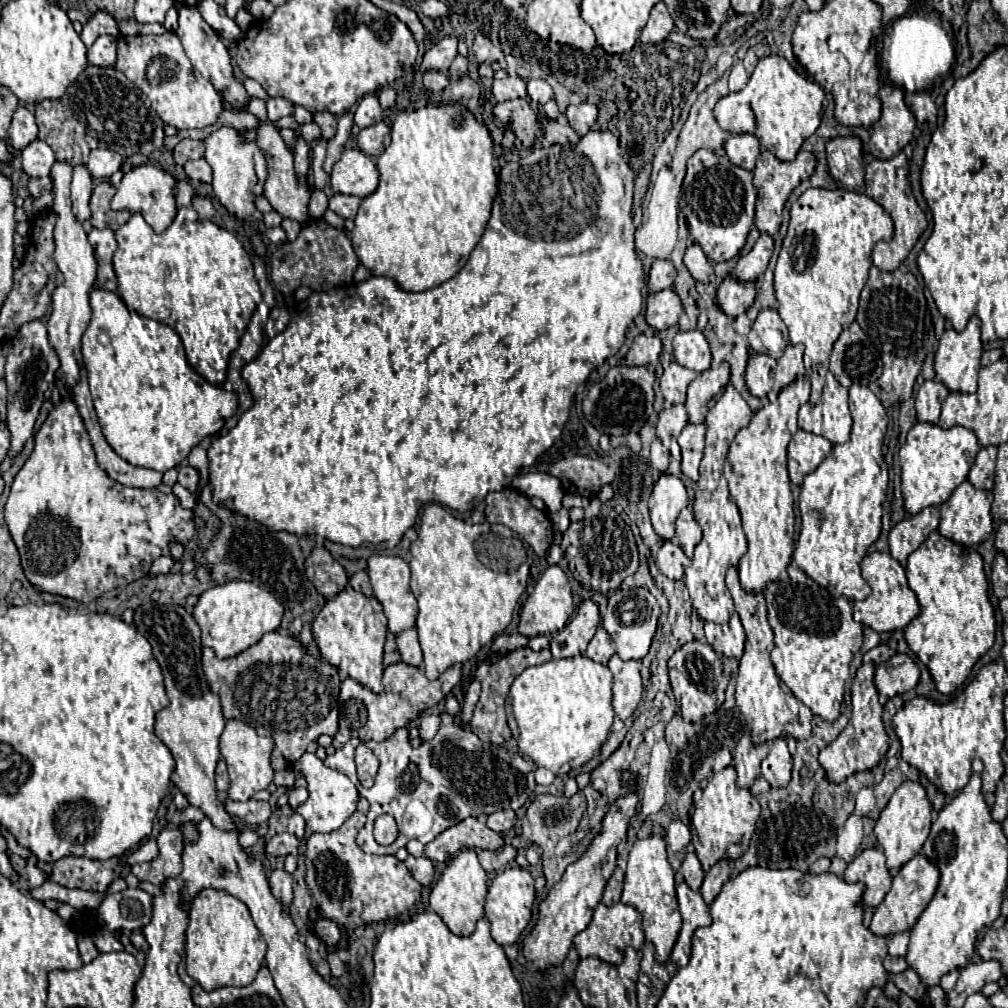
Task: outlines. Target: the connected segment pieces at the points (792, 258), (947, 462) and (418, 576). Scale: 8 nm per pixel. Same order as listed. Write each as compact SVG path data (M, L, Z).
M810 187L790 207L788 233L784 237L784 245L774 269L774 291L778 299L778 313L788 327L790 343L802 343L806 347L804 365L812 381L810 403L818 403L823 391L828 373L828 357L832 345L842 333L842 317L848 313L850 305L860 297L860 291L868 281L868 269L872 267L872 247L878 241L890 241L892 235L892 217L882 209L882 205L878 205L864 193Z
M916 423L906 437L906 443L900 449L900 465L902 465L902 497L904 509L910 517L920 513L930 505L940 505L954 493L954 489L966 481L966 473L974 463L980 445L972 431L964 427L940 429L930 423Z
M428 503L424 507L418 539L411 544L410 553L410 590L414 596L418 596L420 611L416 617L416 629L424 651L426 677L438 679L438 675L444 673L450 665L464 663L474 657L482 645L490 643L494 635L500 635L510 625L516 601L526 590L533 555L528 553L526 560L526 547L512 529L504 525L492 525L488 521L470 525L448 513L438 503Z

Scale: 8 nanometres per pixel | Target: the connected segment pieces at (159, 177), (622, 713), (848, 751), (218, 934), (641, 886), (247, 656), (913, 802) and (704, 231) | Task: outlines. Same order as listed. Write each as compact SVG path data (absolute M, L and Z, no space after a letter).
M140 165L140 167L134 167L132 171L128 171L122 177L122 181L118 185L118 191L112 199L112 209L114 211L128 209L132 213L142 213L146 223L156 233L162 233L172 223L172 219L176 215L174 195L176 195L176 179L172 175L160 171L158 167L152 167L152 165Z
M614 655L608 661L608 667L614 675L612 687L612 707L614 715L620 721L626 721L642 701L642 681L640 681L640 663L638 661L622 661Z
M868 663L856 671L856 677L852 681L852 717L846 729L842 729L842 733L818 755L818 761L826 771L830 783L842 783L846 777L854 773L878 767L880 759L888 751L888 735L882 725L882 705L878 699L878 691L874 687L874 669L876 665Z
M202 889L190 905L190 923L186 929L186 971L204 991L218 987L250 985L262 967L266 941L256 929L246 905L226 891Z
M650 835L644 839L638 839L628 855L628 869L624 877L624 891L622 891L622 903L632 905L642 915L642 929L646 933L646 941L652 941L656 947L656 959L660 963L666 963L670 957L670 951L678 939L682 917L678 911L676 891L674 891L674 869L668 863L664 837Z
M278 629L270 631L256 645L228 659L218 659L210 647L204 647L202 667L204 667L204 675L210 689L216 691L222 701L222 713L226 719L244 721L246 725L254 727L260 735L274 737L276 741L276 747L272 753L274 771L288 769L288 767L282 767L282 761L292 767L298 761L298 757L306 753L308 743L316 741L322 733L336 735L338 731L338 697L340 697L340 683L342 683L340 671L338 667L306 651L306 647L290 633L280 633Z
M906 781L902 783L892 799L888 801L888 805L882 809L878 821L876 821L876 827L874 827L874 833L876 833L876 839L878 839L878 847L884 851L886 855L886 867L892 875L898 873L898 869L910 861L912 857L916 857L930 833L930 825L932 825L932 807L926 799L926 791L920 783L914 783L914 781Z
M698 149L688 159L688 173L682 185L682 211L688 221L688 231L694 237L694 245L686 249L684 265L690 275L700 283L714 281L714 263L736 257L754 225L754 201L756 191L752 185L752 173L730 163L728 157L718 157L710 149Z

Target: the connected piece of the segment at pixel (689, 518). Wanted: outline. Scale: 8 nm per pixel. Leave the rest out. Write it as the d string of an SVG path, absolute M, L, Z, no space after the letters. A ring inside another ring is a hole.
M682 509L682 513L676 519L676 541L678 541L678 545L682 545L688 559L692 557L692 551L700 543L700 539L702 539L702 529L696 523L692 511Z

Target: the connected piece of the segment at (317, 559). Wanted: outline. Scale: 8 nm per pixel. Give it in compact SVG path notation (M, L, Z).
M326 547L312 549L310 557L306 559L306 577L326 599L334 597L348 585L348 575L344 567L332 557Z

